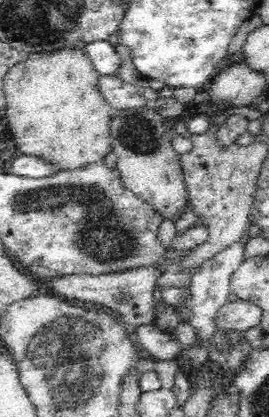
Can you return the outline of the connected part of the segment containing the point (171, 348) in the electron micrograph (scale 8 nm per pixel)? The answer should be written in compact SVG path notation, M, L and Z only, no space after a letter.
M155 323L136 325L135 331L139 335L139 343L143 343L143 349L157 360L173 360L183 350L178 339L163 334Z

